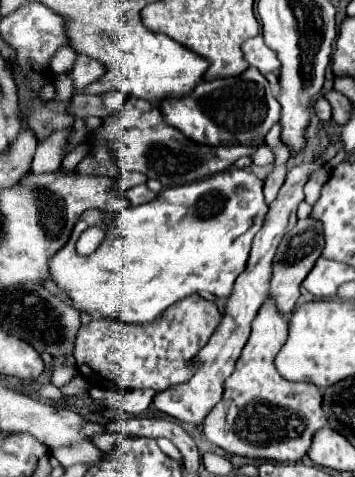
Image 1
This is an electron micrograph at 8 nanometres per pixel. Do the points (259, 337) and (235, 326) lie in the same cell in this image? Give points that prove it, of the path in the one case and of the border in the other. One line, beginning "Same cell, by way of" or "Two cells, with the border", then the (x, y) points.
Two cells, with the border (216, 405), (222, 399), (224, 382), (235, 370), (235, 363), (250, 337), (252, 322), (267, 299)

